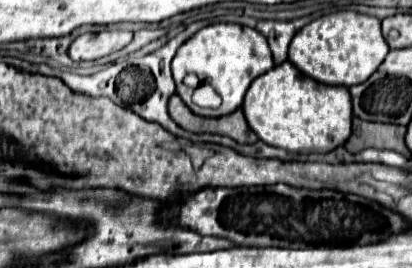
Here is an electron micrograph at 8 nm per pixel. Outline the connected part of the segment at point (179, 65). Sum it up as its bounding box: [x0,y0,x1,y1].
[172,23,272,117]

